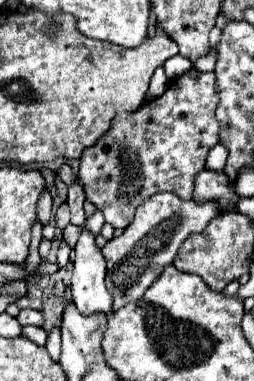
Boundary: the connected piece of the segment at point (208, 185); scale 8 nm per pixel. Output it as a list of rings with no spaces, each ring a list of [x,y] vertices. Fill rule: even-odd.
[[[204,168],[202,172],[198,172],[194,182],[194,200],[218,200],[224,210],[232,210],[238,202],[238,196],[230,192],[224,172],[212,172]]]

